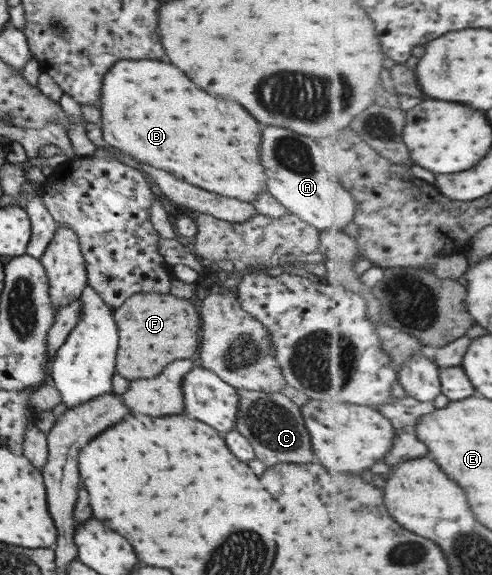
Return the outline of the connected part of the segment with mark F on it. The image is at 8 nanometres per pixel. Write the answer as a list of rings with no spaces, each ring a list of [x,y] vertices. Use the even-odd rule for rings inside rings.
[[[169,292],[135,293],[114,311],[119,332],[117,372],[127,380],[159,376],[171,360],[191,358],[199,346],[199,314],[189,299],[176,298]]]

